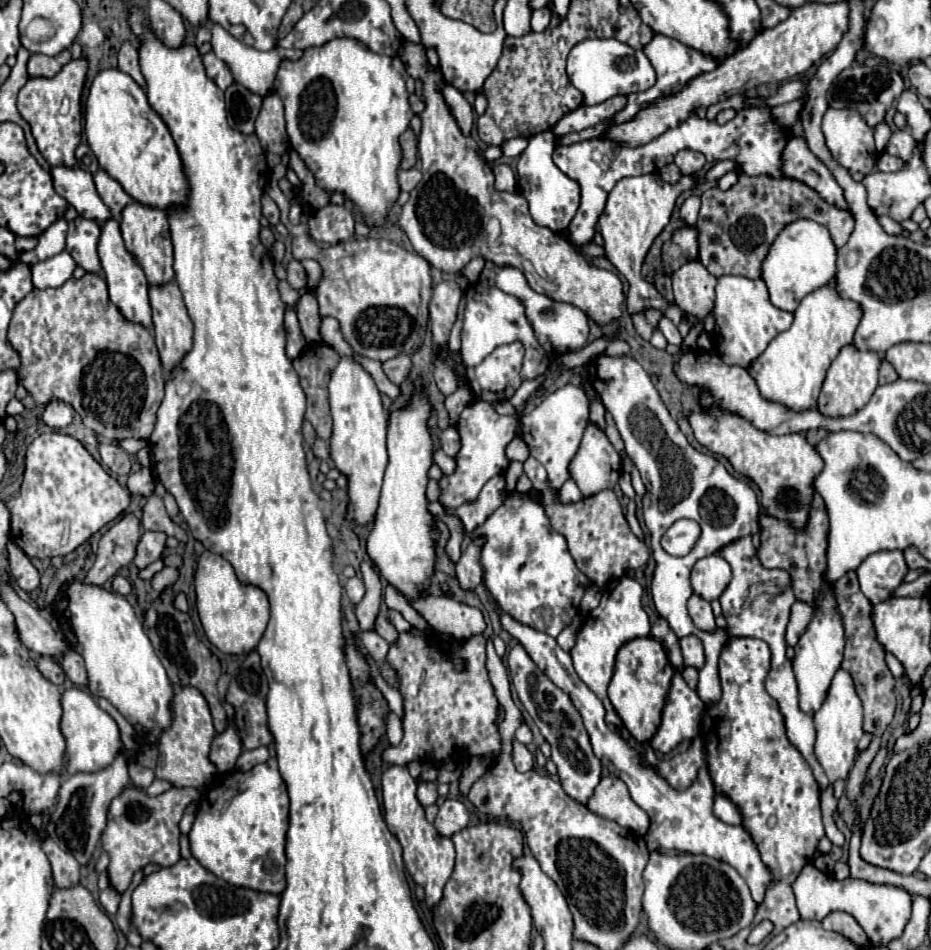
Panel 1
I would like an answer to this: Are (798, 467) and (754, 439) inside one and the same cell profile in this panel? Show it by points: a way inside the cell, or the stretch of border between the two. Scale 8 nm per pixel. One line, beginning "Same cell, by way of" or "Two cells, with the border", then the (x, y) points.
Same cell, by way of (798, 457), (767, 449)

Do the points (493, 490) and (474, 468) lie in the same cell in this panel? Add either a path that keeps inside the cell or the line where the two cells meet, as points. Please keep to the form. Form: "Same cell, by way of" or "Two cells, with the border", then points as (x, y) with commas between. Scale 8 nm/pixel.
Two cells, with the border (446, 509), (458, 508), (461, 504), (465, 504), (465, 502), (473, 502), (483, 489), (483, 486), (493, 476), (503, 475)

